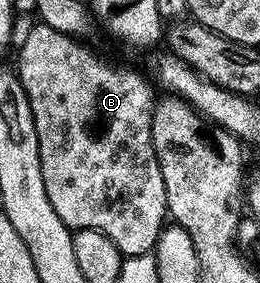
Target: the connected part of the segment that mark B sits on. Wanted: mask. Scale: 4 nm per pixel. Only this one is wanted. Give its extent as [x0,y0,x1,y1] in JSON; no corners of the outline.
[17,25,168,257]

